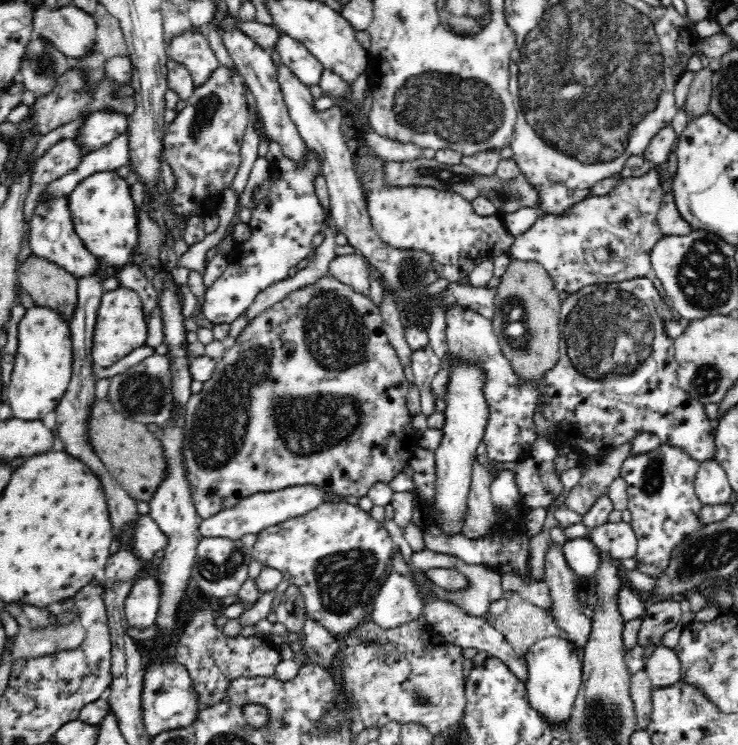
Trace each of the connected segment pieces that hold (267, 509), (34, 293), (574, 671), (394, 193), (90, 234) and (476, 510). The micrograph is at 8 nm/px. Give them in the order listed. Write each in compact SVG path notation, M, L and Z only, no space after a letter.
M305 484L286 487L275 491L260 491L240 499L234 506L220 510L214 516L201 519L199 534L201 537L226 537L238 540L245 534L257 535L265 528L283 523L285 520L305 515L325 502L328 492L318 485Z
M31 253L20 264L19 284L36 305L50 307L71 321L77 305L77 278L54 261Z
M549 637L539 640L529 646L523 655L527 664L526 695L530 707L537 710L541 717L551 726L569 722L573 707L582 685L582 661L578 658L576 647L570 640L559 637Z
M361 152L355 154L355 172L360 188L364 191L367 200L367 212L371 224L378 236L391 247L402 250L422 250L431 254L437 278L444 278L453 282L463 282L480 262L488 258L496 258L500 254L508 253L514 242L514 235L504 227L499 215L479 216L471 206L471 202L460 194L452 191L438 190L427 186L388 186L384 182L383 166L388 160L374 157L372 153L364 156Z
M115 171L94 172L92 176L84 178L68 195L76 234L94 256L102 258L106 264L115 268L132 263L132 255L139 243L138 214L129 183L129 179L120 177Z
M482 458L472 464L472 480L467 498L467 514L461 530L470 540L482 539L490 526L496 524L496 511L491 499L490 473L482 465Z

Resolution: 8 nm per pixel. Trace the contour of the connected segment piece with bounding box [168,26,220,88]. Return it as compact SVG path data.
M194 26L176 33L169 39L168 53L170 59L188 69L195 88L206 84L212 72L220 67L210 47L210 38L204 35L203 29Z

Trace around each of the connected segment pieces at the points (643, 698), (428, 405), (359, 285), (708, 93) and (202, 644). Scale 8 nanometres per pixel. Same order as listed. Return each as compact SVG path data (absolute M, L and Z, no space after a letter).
M642 669L630 676L630 695L634 702L636 711L637 726L646 728L650 722L653 709L652 692L655 689L645 669Z
M431 346L420 348L412 352L411 369L414 374L415 385L421 396L421 412L432 416L436 412L436 397L432 393L432 379L440 370L440 358L434 354Z
M354 252L347 255L336 255L329 266L330 275L343 282L357 293L369 296L368 261L362 255Z
M708 67L703 68L696 72L694 79L686 98L684 111L686 111L688 117L696 119L708 113L707 109L712 99L713 72Z
M205 598L193 611L192 617L188 618L192 620L182 623L181 635L177 638L178 644L174 644L172 648L174 661L182 664L190 673L200 708L222 702L226 698L230 682L236 680L235 678L274 676L274 670L282 660L278 647L265 638L224 636L216 626L217 607L216 602Z

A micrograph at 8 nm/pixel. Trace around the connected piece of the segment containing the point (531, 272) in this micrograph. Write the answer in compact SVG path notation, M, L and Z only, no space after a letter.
M511 259L500 283L495 288L494 316L491 323L504 357L518 377L538 382L560 358L561 314L560 291L542 264Z

